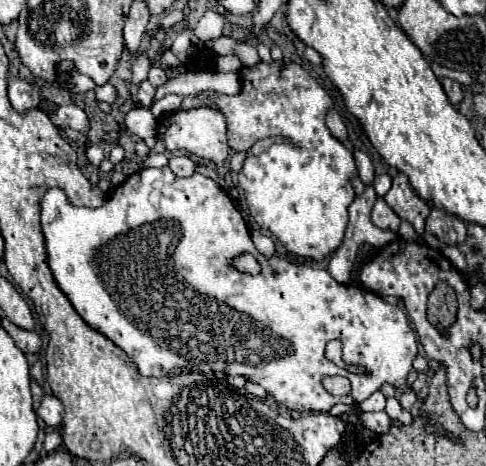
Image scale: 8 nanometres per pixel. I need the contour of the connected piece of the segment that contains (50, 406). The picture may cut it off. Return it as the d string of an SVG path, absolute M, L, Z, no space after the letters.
M44 395L40 401L40 407L36 409L36 413L44 419L44 423L48 427L58 427L62 423L62 413L64 413L64 405L58 397L54 395Z

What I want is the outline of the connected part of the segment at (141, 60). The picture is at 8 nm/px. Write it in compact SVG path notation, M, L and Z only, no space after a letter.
M140 55L132 65L132 83L140 85L142 81L146 81L148 71L150 71L150 59L146 55Z

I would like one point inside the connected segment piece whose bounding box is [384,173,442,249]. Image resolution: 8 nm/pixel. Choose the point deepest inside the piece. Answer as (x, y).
(409, 207)

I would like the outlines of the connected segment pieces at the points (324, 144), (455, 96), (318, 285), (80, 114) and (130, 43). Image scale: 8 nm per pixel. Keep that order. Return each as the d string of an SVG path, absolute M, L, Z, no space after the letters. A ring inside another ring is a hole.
M260 61L254 67L240 67L240 91L232 97L216 91L200 91L198 99L212 99L216 109L224 113L228 123L228 145L232 151L250 151L260 139L270 139L270 147L260 155L248 155L238 175L238 183L244 189L248 209L262 229L274 233L274 237L292 253L322 261L334 253L346 231L348 207L354 201L352 177L356 177L356 163L352 153L330 133L326 127L326 113L332 109L330 95L316 83L316 79L304 71L298 63L284 61Z
M442 79L440 83L442 83L442 87L444 87L444 91L446 91L448 99L450 99L450 103L458 105L462 101L462 87L460 87L460 83L452 81L452 79Z
M148 167L142 169L134 175L130 175L124 183L120 183L118 187L114 187L114 191L108 193L106 201L96 207L76 207L70 203L70 199L66 197L66 193L58 187L48 189L40 201L40 225L42 225L42 235L44 235L44 245L46 245L46 255L48 255L48 267L54 275L56 285L62 289L62 293L70 299L72 307L76 309L76 313L98 333L102 333L104 337L108 337L114 345L118 345L136 365L140 375L144 377L164 377L164 375L176 375L176 373L184 373L184 371L194 371L194 363L208 363L212 371L226 371L228 375L242 375L244 379L262 385L278 403L286 405L290 411L330 411L332 405L336 403L362 403L364 399L368 399L374 391L378 391L384 383L394 385L396 389L406 385L406 377L412 369L412 361L418 355L418 345L416 345L416 337L414 337L414 329L410 327L408 315L396 307L386 303L380 295L370 293L368 289L362 287L354 287L354 285L340 285L336 283L330 273L326 269L314 269L308 265L294 265L288 263L280 257L270 257L266 259L262 253L256 251L248 225L244 221L244 217L240 215L240 211L232 205L230 197L216 185L216 181L212 181L210 177L202 175L202 173L194 173L192 177L176 177L168 167ZM250 253L258 259L260 263L260 273L258 275L248 275L248 273L240 273L236 267L232 267L232 259L238 255ZM328 341L342 341L342 359L348 365L358 365L362 367L366 373L350 373L342 367L336 367L332 361L328 361L324 357L324 347L328 345ZM328 375L344 375L352 381L352 391L346 397L334 397L330 395L324 385L322 379Z
M66 105L66 107L60 107L54 115L52 115L52 121L58 125L58 127L70 127L70 129L76 129L80 133L88 133L90 129L90 121L88 121L88 115L84 113L84 109L80 109L78 105Z
M134 1L132 11L128 15L128 21L124 25L124 41L126 41L126 47L130 51L136 51L140 47L140 39L142 39L142 33L146 29L148 19L150 19L148 5Z

